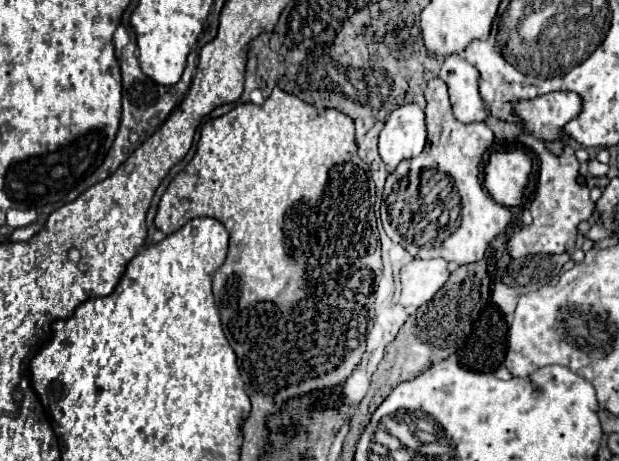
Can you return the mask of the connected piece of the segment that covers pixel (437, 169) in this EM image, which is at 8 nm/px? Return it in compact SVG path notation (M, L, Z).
M433 78L429 82L425 98L427 98L427 108L425 108L427 144L417 158L409 160L405 174L401 176L397 174L395 178L395 172L391 172L387 176L383 204L381 204L383 228L393 242L403 244L403 248L415 258L443 258L447 262L457 262L457 264L477 262L483 258L491 240L497 234L501 234L511 222L511 212L505 206L497 204L495 200L491 200L491 196L487 196L487 192L483 190L481 182L481 164L485 152L489 152L493 146L493 132L485 122L463 124L453 116L447 84L441 78Z

